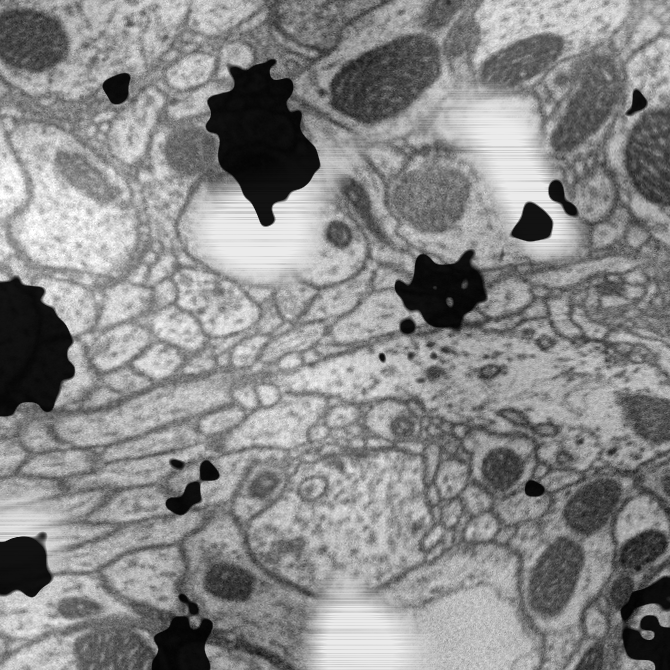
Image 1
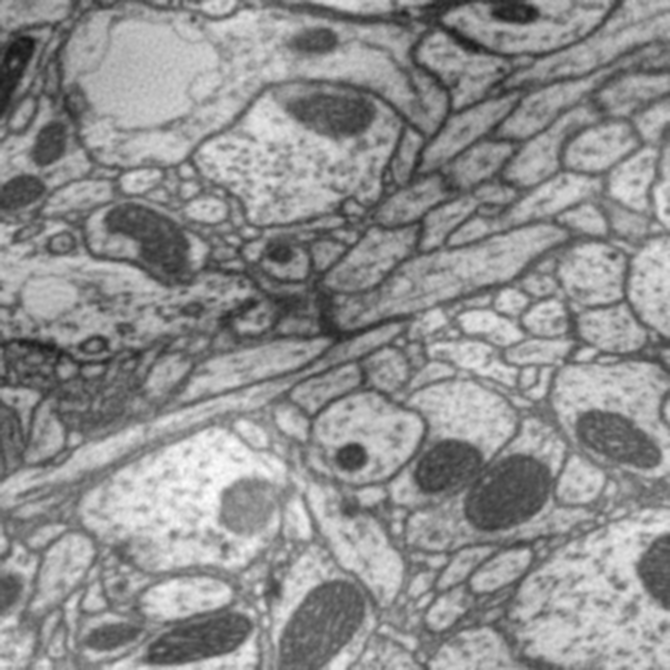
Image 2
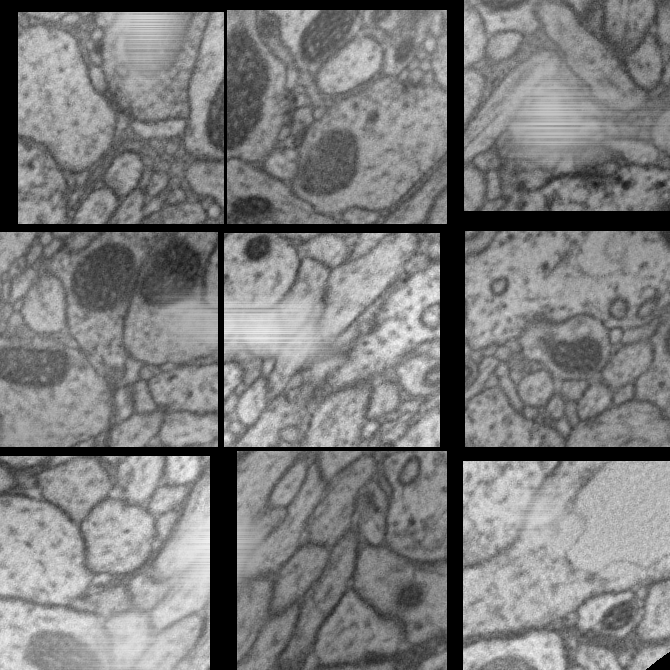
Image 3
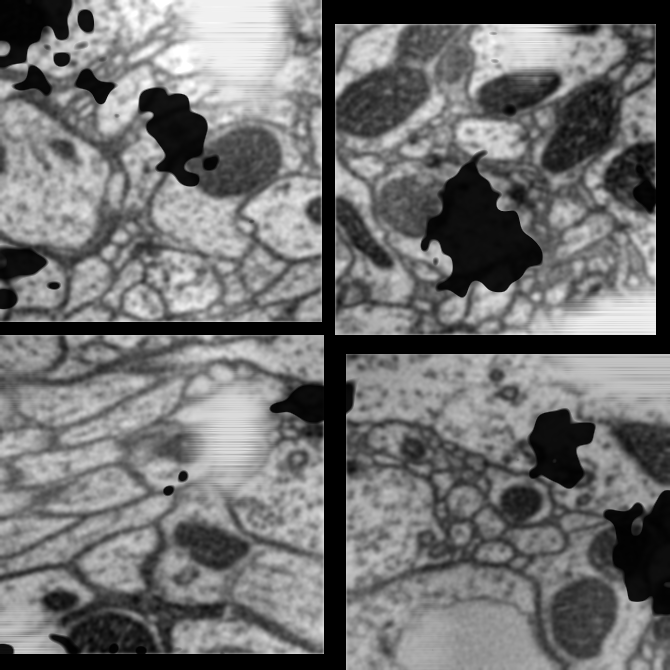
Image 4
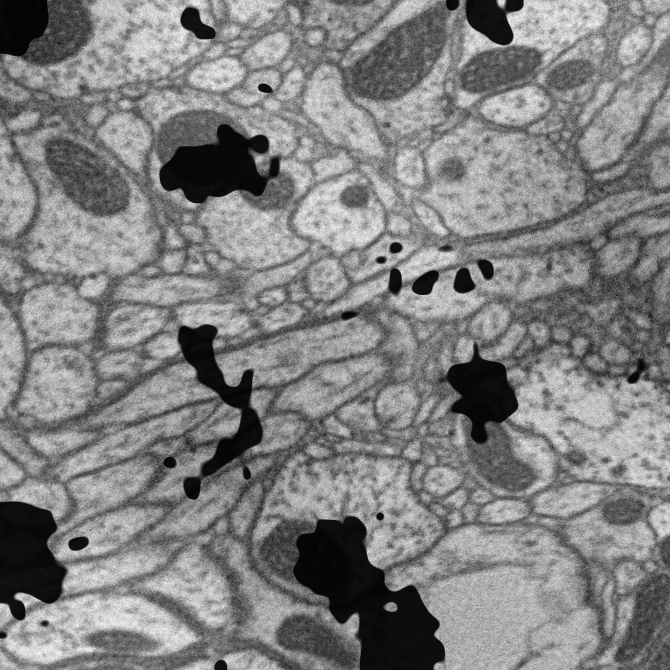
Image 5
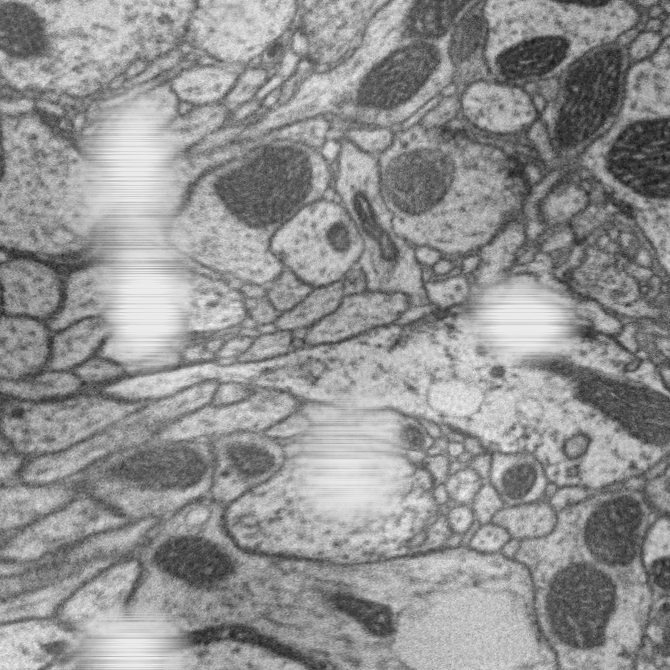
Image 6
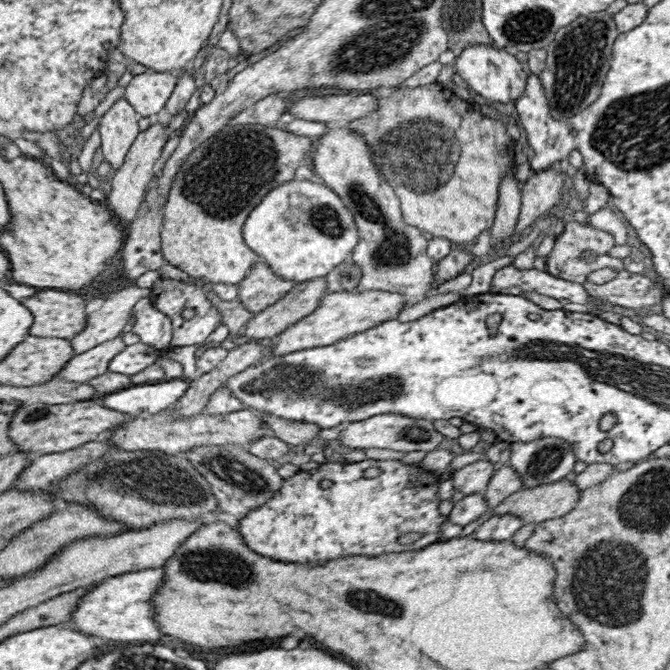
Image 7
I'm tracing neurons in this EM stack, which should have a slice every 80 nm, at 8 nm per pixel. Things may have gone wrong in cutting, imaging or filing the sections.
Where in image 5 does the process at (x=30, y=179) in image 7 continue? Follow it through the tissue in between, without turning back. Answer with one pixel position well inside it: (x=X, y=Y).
(x=93, y=218)

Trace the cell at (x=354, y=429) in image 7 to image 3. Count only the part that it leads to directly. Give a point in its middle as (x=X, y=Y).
(x=424, y=377)

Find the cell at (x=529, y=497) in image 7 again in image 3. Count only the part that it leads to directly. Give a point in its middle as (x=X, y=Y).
(x=628, y=364)

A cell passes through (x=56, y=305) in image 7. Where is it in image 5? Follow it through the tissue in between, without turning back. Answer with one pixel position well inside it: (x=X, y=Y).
(x=50, y=314)

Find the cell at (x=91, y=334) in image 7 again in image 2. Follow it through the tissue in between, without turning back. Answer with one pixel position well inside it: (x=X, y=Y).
(x=542, y=350)

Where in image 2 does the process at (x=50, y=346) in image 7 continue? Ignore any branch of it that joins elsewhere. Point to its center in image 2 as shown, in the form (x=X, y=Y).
(x=591, y=273)

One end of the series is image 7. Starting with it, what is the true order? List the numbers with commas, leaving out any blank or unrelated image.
7, 6, 4, 1, 3, 2, 5

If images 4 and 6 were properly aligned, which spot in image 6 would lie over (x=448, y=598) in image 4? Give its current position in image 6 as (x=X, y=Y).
(x=452, y=582)

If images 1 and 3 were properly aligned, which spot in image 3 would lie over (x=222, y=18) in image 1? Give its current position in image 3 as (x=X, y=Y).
(x=89, y=153)

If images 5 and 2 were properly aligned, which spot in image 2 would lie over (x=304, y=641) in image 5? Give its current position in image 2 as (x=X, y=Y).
(x=304, y=37)

